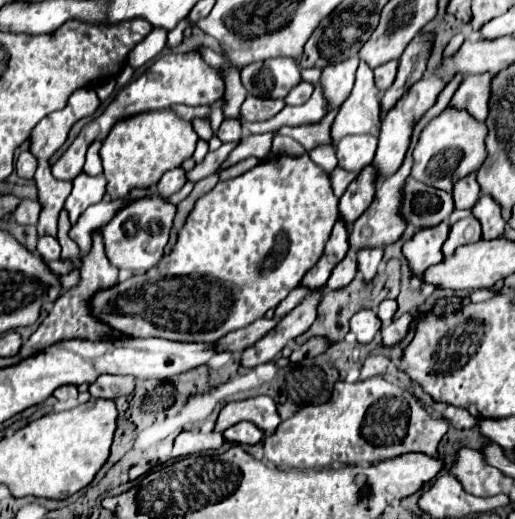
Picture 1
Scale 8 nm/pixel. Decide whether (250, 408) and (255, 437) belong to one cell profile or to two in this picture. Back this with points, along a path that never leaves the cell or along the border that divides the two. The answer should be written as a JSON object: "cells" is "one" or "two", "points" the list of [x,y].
{"cells":"two","points":[[223,434],[223,431],[237,423],[251,422],[259,427],[265,435]]}

